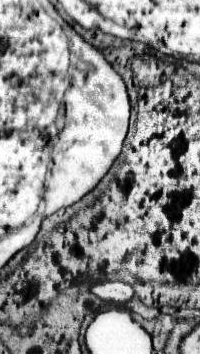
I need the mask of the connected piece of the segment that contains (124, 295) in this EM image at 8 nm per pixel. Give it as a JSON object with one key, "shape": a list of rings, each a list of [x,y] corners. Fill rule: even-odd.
{"shape":[[[104,281],[92,287],[92,293],[96,293],[102,301],[114,303],[114,305],[124,305],[130,299],[134,299],[134,287],[122,281]]]}

